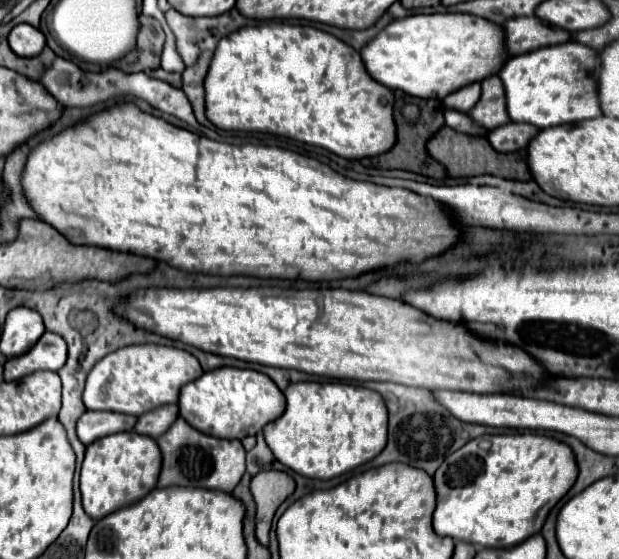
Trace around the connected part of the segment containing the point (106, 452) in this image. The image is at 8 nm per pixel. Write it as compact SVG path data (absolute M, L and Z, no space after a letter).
M115 433L93 441L85 451L81 467L81 503L85 513L99 521L105 515L143 499L157 483L161 451L155 439L139 433Z

